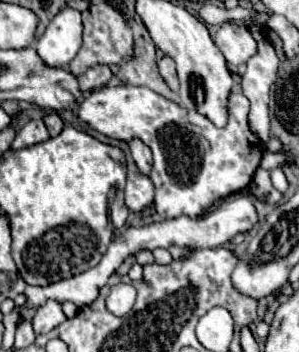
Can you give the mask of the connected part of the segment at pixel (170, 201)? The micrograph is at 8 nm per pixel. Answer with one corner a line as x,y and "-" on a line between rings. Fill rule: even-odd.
117,85
117,87
101,87
85,97
77,105
77,117
93,127
97,133
107,135
111,139
131,141
139,137
145,145
153,151
153,169
151,181
155,185
155,209
161,219
177,219
181,215
197,217
201,215
211,203
217,199
229,197
231,193
243,191
251,181
263,157
263,145
259,145
257,135
247,125
249,101
241,93
231,93
229,97
229,123
225,129
217,129
209,119
197,115
197,111
187,111
185,107
161,97
159,93
147,87
133,87
133,85

